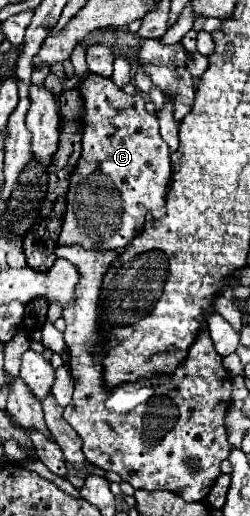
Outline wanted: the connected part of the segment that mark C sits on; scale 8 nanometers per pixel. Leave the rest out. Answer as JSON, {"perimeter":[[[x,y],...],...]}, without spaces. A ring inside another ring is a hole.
{"perimeter":[[[89,73],[85,77],[81,93],[87,113],[83,129],[83,153],[71,177],[67,193],[67,211],[63,217],[59,243],[63,245],[79,243],[85,249],[97,251],[105,249],[121,251],[141,231],[147,213],[151,213],[156,219],[165,214],[165,187],[169,185],[171,153],[167,143],[159,135],[157,117],[145,111],[145,101],[141,95],[127,95],[111,79],[97,77],[95,73]]]}

